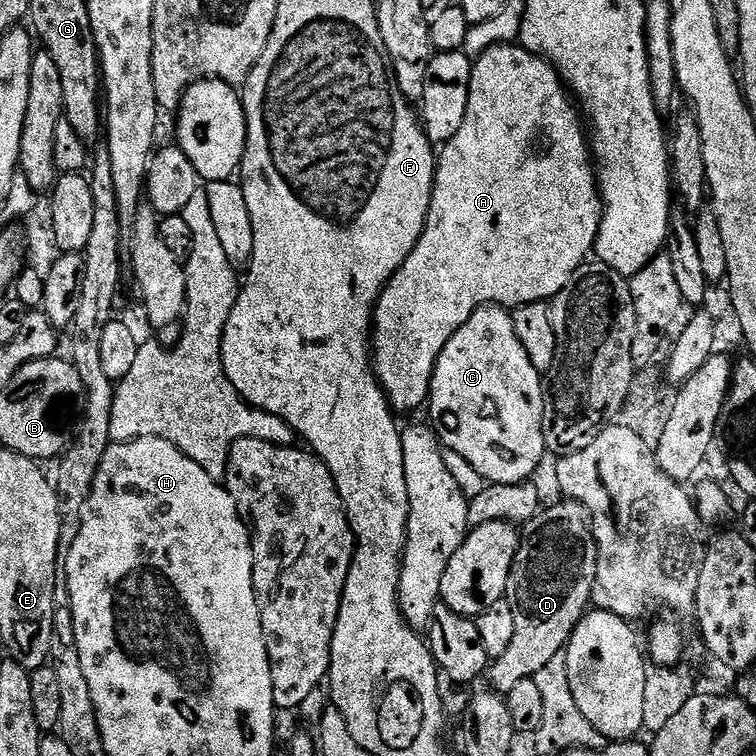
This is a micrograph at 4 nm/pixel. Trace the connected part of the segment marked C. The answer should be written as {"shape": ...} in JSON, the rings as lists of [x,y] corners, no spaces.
{"shape":[[[485,306],[474,310],[474,314],[470,314],[468,321],[456,331],[454,338],[450,338],[450,342],[446,342],[446,346],[434,366],[432,391],[428,393],[426,412],[432,415],[430,424],[441,445],[443,445],[445,449],[467,456],[470,463],[474,466],[474,470],[478,470],[478,474],[482,474],[482,478],[488,484],[523,484],[533,479],[532,475],[535,474],[536,467],[540,464],[540,459],[546,456],[544,446],[545,395],[546,384],[542,379],[542,374],[534,366],[534,362],[530,362],[530,354],[526,354],[522,342],[518,342],[518,334],[514,330],[514,322],[512,321],[512,312],[504,306]]]}

